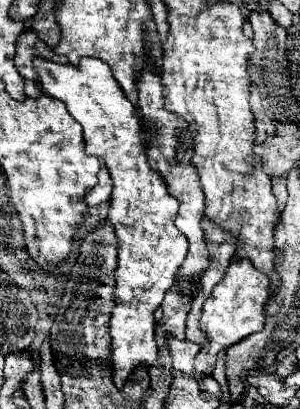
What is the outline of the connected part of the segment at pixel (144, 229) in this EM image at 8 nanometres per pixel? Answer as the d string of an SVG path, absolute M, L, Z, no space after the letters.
M35 59L35 71L39 73L39 81L53 99L59 99L65 103L71 117L83 127L83 139L85 139L85 151L87 155L95 155L105 161L111 179L113 179L113 197L111 197L111 209L109 209L109 221L115 227L117 235L117 269L115 269L115 309L111 313L109 321L109 335L111 335L111 363L113 363L113 383L117 389L125 385L129 375L139 367L153 367L159 365L157 345L155 345L155 309L161 306L165 293L171 289L175 273L179 271L187 243L185 235L177 231L175 217L177 217L177 199L173 199L161 179L159 173L151 171L145 155L145 147L139 139L141 119L135 115L133 103L125 97L125 93L119 89L115 77L111 75L111 69L97 59L83 59L83 65L57 65L45 59Z

